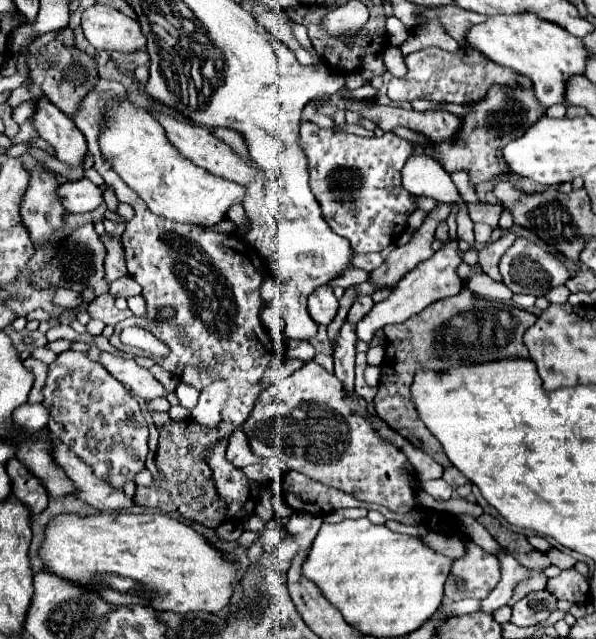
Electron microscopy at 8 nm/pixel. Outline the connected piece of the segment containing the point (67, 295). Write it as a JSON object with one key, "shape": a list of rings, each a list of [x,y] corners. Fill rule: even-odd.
{"shape":[[[57,289],[57,291],[55,291],[55,297],[53,297],[53,303],[55,303],[57,307],[75,309],[75,307],[79,307],[79,303],[81,303],[81,295],[75,295],[75,291],[71,291],[71,289]]]}

